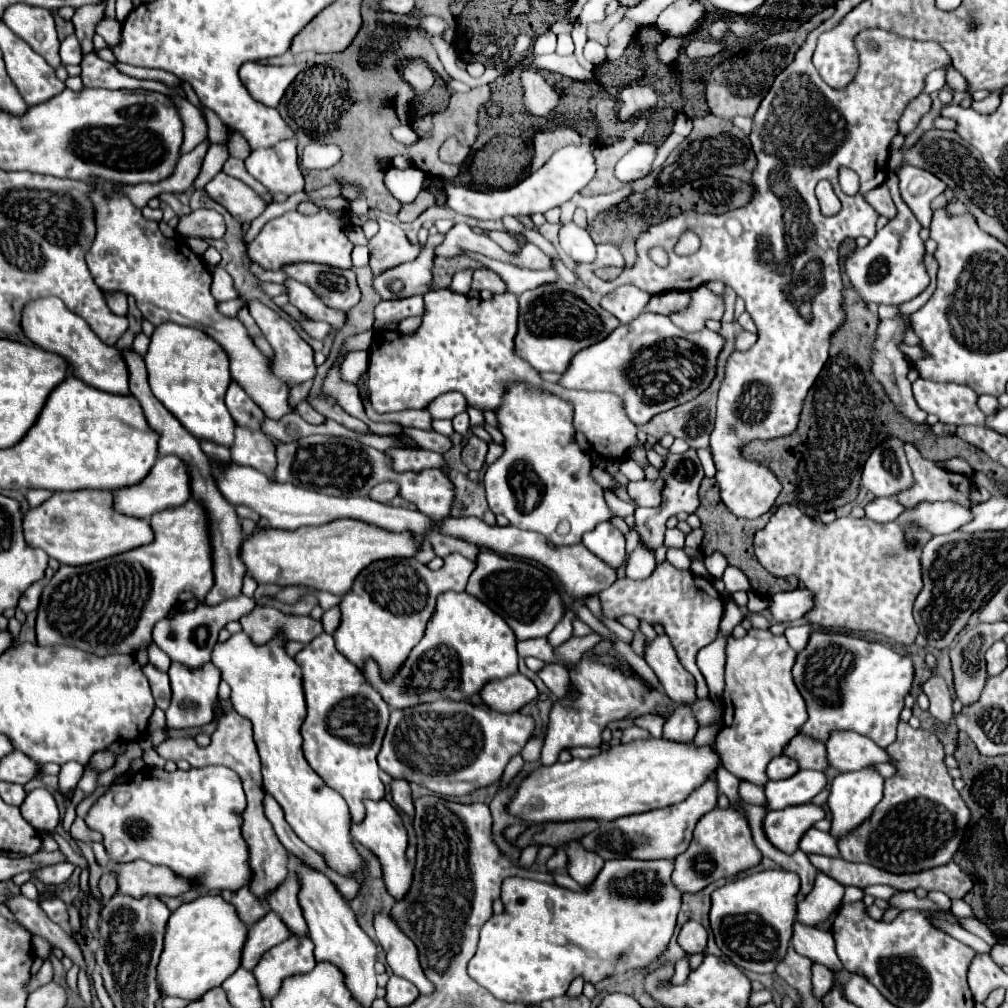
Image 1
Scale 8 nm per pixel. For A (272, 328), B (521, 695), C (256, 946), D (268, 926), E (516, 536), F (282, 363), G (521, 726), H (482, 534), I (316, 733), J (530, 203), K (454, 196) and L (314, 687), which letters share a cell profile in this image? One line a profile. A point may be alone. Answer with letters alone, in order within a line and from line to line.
A F
B
C D
E H
G
I L
J K

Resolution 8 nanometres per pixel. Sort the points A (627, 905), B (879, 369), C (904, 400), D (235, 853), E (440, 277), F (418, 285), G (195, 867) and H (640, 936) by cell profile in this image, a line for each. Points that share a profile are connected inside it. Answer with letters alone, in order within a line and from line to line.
A H
B C
D G
E
F

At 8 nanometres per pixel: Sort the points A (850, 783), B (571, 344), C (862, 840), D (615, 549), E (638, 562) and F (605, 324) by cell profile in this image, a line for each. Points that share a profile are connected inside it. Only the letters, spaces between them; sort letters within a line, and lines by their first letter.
A
B F
C
D
E

